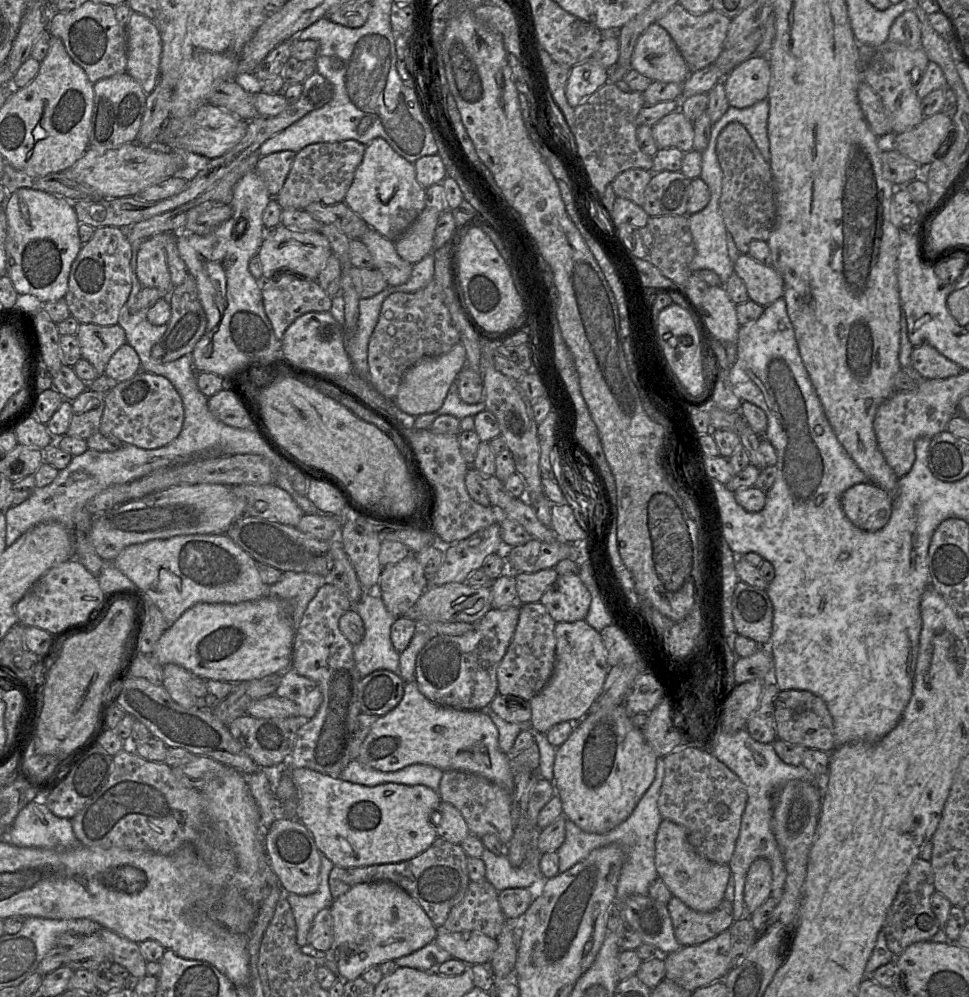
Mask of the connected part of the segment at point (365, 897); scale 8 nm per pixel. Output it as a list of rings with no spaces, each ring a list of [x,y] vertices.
[[[374,881],[357,884],[346,893],[334,899],[330,906],[333,919],[333,942],[327,958],[334,961],[340,974],[347,980],[354,980],[373,965],[386,960],[395,960],[409,955],[435,940],[437,928],[420,906],[404,889],[390,881]]]

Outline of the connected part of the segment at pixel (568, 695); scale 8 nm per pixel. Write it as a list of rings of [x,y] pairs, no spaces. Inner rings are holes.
[[[585,620],[556,623],[555,638],[553,673],[544,688],[530,700],[531,727],[542,734],[558,723],[574,723],[584,718],[600,696],[610,668],[600,632]]]

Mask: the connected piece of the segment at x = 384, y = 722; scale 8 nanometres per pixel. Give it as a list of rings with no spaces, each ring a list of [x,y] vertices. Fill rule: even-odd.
[[[414,680],[405,683],[400,703],[379,717],[364,739],[356,761],[381,772],[395,772],[411,764],[426,764],[442,771],[478,774],[509,793],[514,791],[510,755],[501,751],[498,730],[480,710],[439,706],[429,701]]]

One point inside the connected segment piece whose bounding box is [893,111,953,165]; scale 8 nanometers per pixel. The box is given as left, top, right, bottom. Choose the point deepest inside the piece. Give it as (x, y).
(920, 143)

